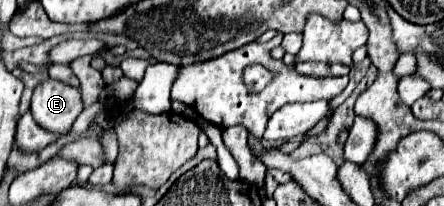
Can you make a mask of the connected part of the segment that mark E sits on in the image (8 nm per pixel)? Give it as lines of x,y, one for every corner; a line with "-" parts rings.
45,80
33,90
31,114
39,126
53,134
65,134
83,110
81,90
59,80

